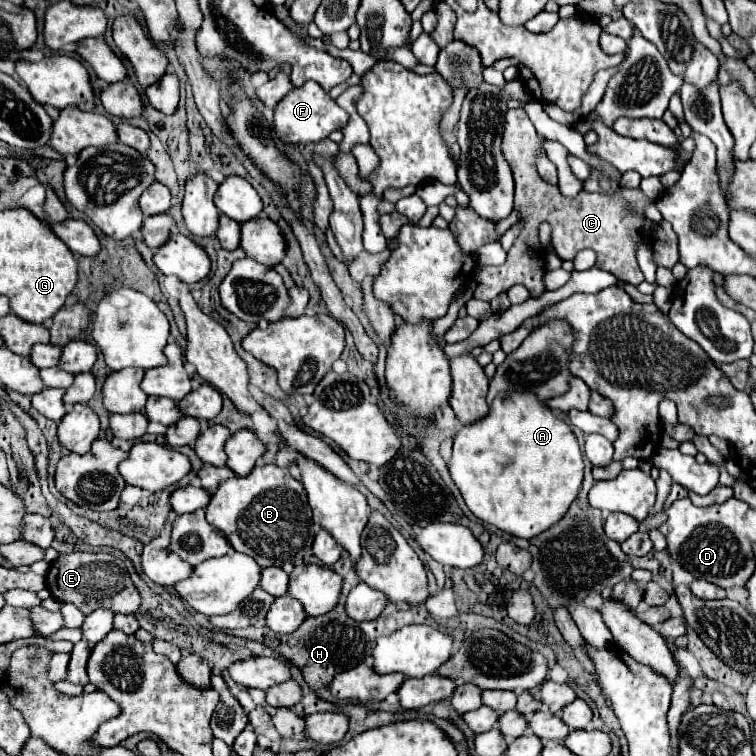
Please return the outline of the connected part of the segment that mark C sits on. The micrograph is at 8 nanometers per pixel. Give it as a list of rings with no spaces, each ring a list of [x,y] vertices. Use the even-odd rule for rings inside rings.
[[[522,108],[506,112],[506,130],[502,140],[502,152],[514,172],[516,198],[514,206],[520,210],[520,220],[524,226],[534,226],[532,222],[552,224],[552,246],[562,260],[574,260],[576,252],[582,248],[592,248],[598,254],[596,266],[612,272],[618,280],[638,286],[644,280],[642,270],[636,262],[636,248],[640,244],[640,230],[644,226],[644,206],[652,200],[642,190],[620,188],[612,196],[580,192],[576,198],[564,198],[558,186],[544,182],[536,170],[538,150],[542,148],[542,136],[538,136],[532,120]]]

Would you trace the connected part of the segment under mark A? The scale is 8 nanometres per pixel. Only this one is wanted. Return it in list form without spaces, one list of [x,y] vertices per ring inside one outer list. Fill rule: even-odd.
[[[532,394],[496,398],[486,418],[462,426],[448,464],[472,514],[504,532],[534,538],[556,524],[578,496],[584,462],[570,426]]]

